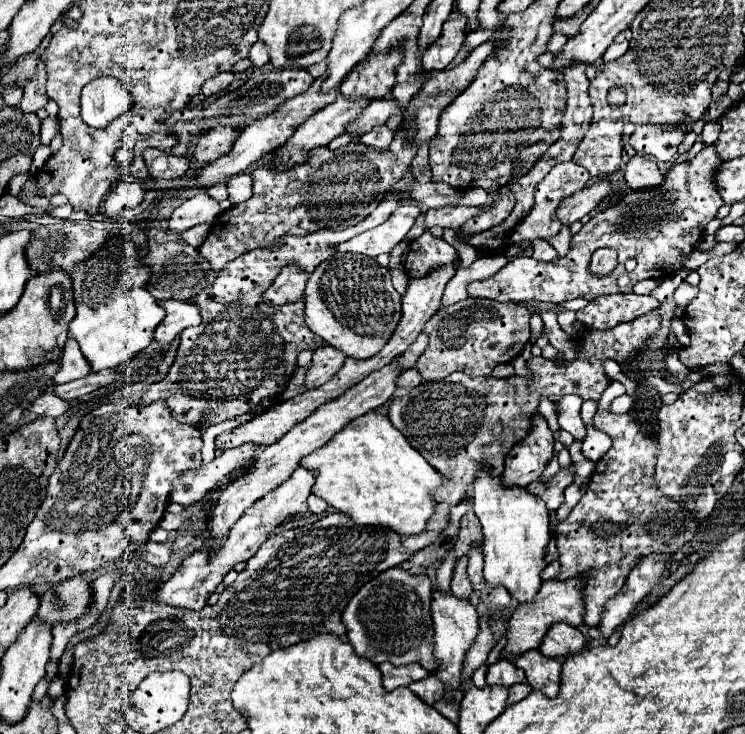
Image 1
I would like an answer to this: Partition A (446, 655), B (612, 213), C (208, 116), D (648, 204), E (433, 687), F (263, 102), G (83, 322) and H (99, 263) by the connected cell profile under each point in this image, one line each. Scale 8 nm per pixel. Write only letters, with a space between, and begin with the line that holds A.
A
B D
C F
E
G H

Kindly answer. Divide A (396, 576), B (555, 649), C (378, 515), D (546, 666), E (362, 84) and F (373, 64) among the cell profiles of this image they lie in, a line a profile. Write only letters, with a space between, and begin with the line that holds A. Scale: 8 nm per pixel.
A
B
C
D
E F

